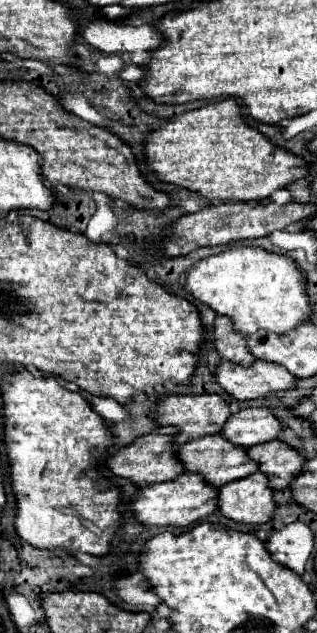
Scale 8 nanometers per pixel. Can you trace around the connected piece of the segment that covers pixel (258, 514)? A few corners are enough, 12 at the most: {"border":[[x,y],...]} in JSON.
{"border":[[258,471],[220,487],[220,513],[266,523],[274,489]]}

